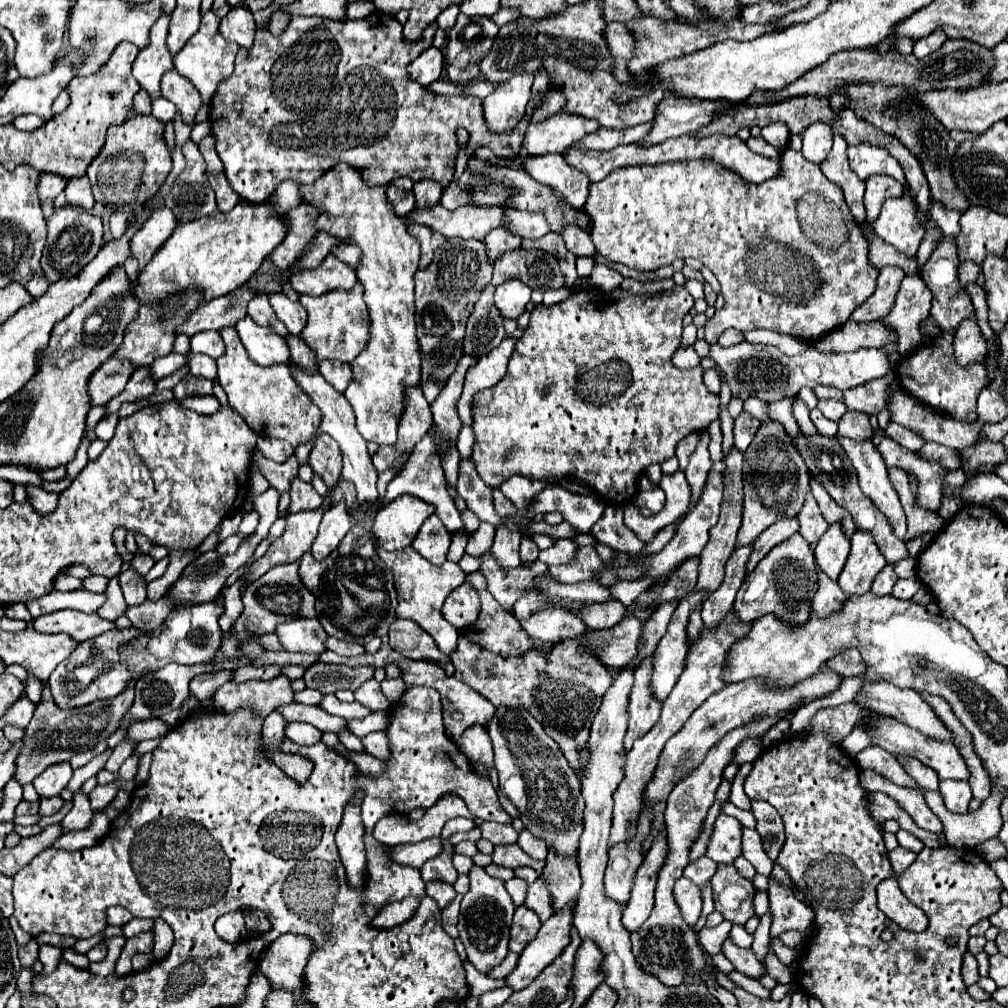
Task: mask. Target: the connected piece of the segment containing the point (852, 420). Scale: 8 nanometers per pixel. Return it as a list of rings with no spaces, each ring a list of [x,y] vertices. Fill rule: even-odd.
[[[848,410],[840,420],[838,434],[848,436],[852,440],[868,440],[872,438],[872,426],[868,422],[868,416],[856,410]]]

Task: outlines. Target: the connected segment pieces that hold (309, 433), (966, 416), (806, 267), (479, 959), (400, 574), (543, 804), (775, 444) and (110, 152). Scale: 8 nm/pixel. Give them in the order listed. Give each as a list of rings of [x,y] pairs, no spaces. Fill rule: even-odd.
[[[222,328],[220,336],[226,344],[226,352],[216,360],[218,382],[224,388],[230,406],[246,420],[246,424],[258,436],[286,440],[292,444],[292,448],[314,440],[322,422],[320,408],[310,400],[310,396],[304,390],[300,390],[288,364],[262,368],[248,358],[236,328]]]
[[[952,332],[940,334],[934,344],[920,346],[910,358],[904,358],[898,370],[898,380],[902,388],[906,388],[912,396],[916,396],[920,402],[954,416],[958,420],[976,420],[976,398],[980,390],[986,386],[986,368],[984,362],[976,362],[968,368],[962,368],[954,362],[952,356]]]
[[[786,148],[782,158],[780,158],[780,174],[762,182],[762,184],[748,184],[742,182],[742,178],[738,178],[738,174],[730,172],[730,170],[722,170],[720,166],[714,166],[712,162],[666,162],[666,164],[656,164],[656,166],[624,166],[614,170],[612,174],[608,174],[604,180],[600,182],[592,182],[588,188],[588,200],[584,204],[584,212],[590,216],[592,220],[592,230],[590,236],[594,240],[596,252],[610,258],[612,262],[620,262],[626,264],[630,268],[638,268],[638,270],[656,270],[664,264],[672,264],[674,258],[688,258],[694,256],[698,258],[704,266],[708,266],[720,286],[722,286],[722,296],[726,300],[722,310],[716,310],[712,318],[708,319],[704,325],[705,340],[708,344],[716,344],[718,336],[726,330],[726,328],[738,328],[740,332],[748,332],[754,328],[766,328],[766,330],[774,330],[774,332],[782,332],[782,334],[790,334],[794,338],[800,338],[804,342],[816,342],[818,338],[822,338],[824,334],[828,334],[830,330],[840,328],[848,316],[868,298],[872,296],[872,292],[876,290],[876,278],[878,278],[878,270],[874,270],[874,266],[870,266],[868,258],[866,258],[866,238],[860,230],[860,224],[854,222],[846,202],[844,202],[844,194],[840,190],[840,186],[836,186],[834,182],[830,182],[822,170],[818,168],[818,164],[806,160],[802,156],[802,152]],[[800,202],[808,202],[808,218],[806,214],[798,212],[798,204]]]
[[[478,866],[472,868],[468,872],[468,878],[470,878],[470,890],[462,898],[458,932],[460,932],[460,940],[466,948],[468,960],[474,964],[476,970],[486,972],[486,970],[498,966],[498,962],[502,962],[502,958],[508,954],[510,922],[512,922],[512,914],[514,914],[516,906],[504,888],[504,882],[488,876],[484,868],[478,868]]]
[[[374,538],[374,548],[378,552],[378,556],[392,568],[394,572],[394,586],[398,592],[398,608],[396,608],[396,618],[402,620],[414,620],[420,628],[424,628],[438,644],[438,648],[444,654],[450,654],[456,646],[456,638],[458,638],[458,630],[444,620],[440,608],[442,602],[446,600],[446,596],[458,588],[466,574],[460,570],[460,566],[456,562],[446,560],[442,566],[432,566],[426,558],[422,558],[416,550],[412,548],[404,548],[398,552],[386,552],[384,548],[378,546],[378,540]]]
[[[498,706],[486,724],[486,732],[494,744],[494,766],[500,776],[500,790],[520,810],[524,828],[536,838],[542,838],[558,856],[576,856],[584,830],[584,798],[580,794],[580,780],[558,744],[544,732],[542,724],[522,708]]]
[[[770,422],[766,428],[760,426],[752,444],[744,452],[744,514],[742,526],[738,530],[738,544],[754,542],[766,526],[774,524],[786,514],[798,514],[806,492],[810,490],[806,478],[806,464],[798,454],[792,438],[786,434],[784,426]],[[768,446],[772,446],[772,458],[768,456]]]
[[[136,114],[120,126],[110,126],[106,144],[88,166],[86,176],[90,178],[96,202],[106,204],[116,212],[132,214],[158,192],[170,170],[172,160],[164,140],[164,122],[156,120],[152,114]]]

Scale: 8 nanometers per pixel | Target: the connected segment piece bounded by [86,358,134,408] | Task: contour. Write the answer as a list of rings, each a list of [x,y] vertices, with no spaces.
[[[116,358],[106,360],[90,376],[90,380],[86,384],[86,392],[90,396],[90,408],[104,406],[106,402],[110,402],[110,398],[114,398],[118,392],[122,392],[132,372],[134,372],[134,368],[130,366],[130,362],[118,362]]]

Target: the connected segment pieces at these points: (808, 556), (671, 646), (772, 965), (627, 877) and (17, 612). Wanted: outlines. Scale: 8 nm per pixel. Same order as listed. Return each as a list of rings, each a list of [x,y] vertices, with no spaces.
[[[794,534],[794,538],[774,546],[774,550],[770,550],[770,554],[766,554],[766,558],[762,558],[762,562],[744,578],[734,600],[734,610],[744,622],[754,622],[768,612],[778,614],[778,618],[784,618],[786,622],[804,622],[812,610],[810,602],[814,590],[818,590],[816,580],[812,548],[800,534]]]
[[[698,590],[676,606],[672,620],[668,624],[666,634],[658,642],[654,652],[654,676],[652,676],[652,690],[658,700],[664,700],[670,690],[674,688],[678,676],[684,670],[686,654],[688,654],[688,620],[692,610],[696,610],[698,602],[706,596],[706,590]]]
[[[769,952],[764,960],[767,974],[774,978],[779,984],[788,984],[793,981],[794,974],[789,967],[782,964],[778,957]]]
[[[642,810],[638,824],[640,832],[637,832],[634,842],[616,844],[608,852],[608,868],[604,874],[604,888],[606,888],[606,896],[614,898],[616,902],[626,904],[630,898],[628,894],[632,890],[634,874],[644,860],[644,856],[640,852],[640,842],[648,834],[652,818],[653,814],[650,810]]]
[[[22,602],[8,605],[8,608],[5,608],[5,615],[12,619],[25,621],[26,623],[29,623],[32,620],[26,605]]]

